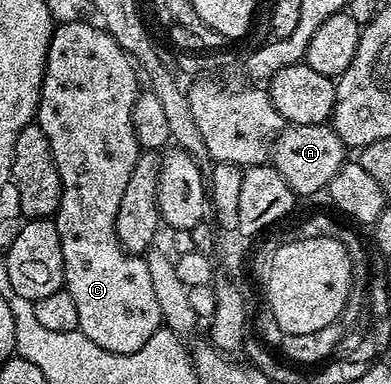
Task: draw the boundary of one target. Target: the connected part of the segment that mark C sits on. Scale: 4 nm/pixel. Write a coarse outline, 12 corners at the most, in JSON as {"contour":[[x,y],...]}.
{"contour":[[88,19],[53,28],[35,120],[78,329],[116,353],[162,327],[121,248],[142,152],[133,59]]}

